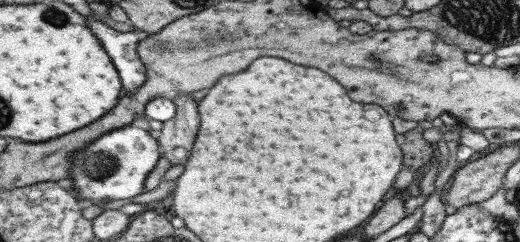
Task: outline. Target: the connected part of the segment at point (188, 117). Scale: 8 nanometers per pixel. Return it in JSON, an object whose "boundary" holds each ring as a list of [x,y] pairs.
{"boundary":[[[177,94],[172,99],[176,109],[175,115],[162,122],[161,129],[156,133],[159,151],[163,158],[170,162],[170,166],[187,162],[197,134],[199,116],[195,102],[189,96],[190,94]]]}

